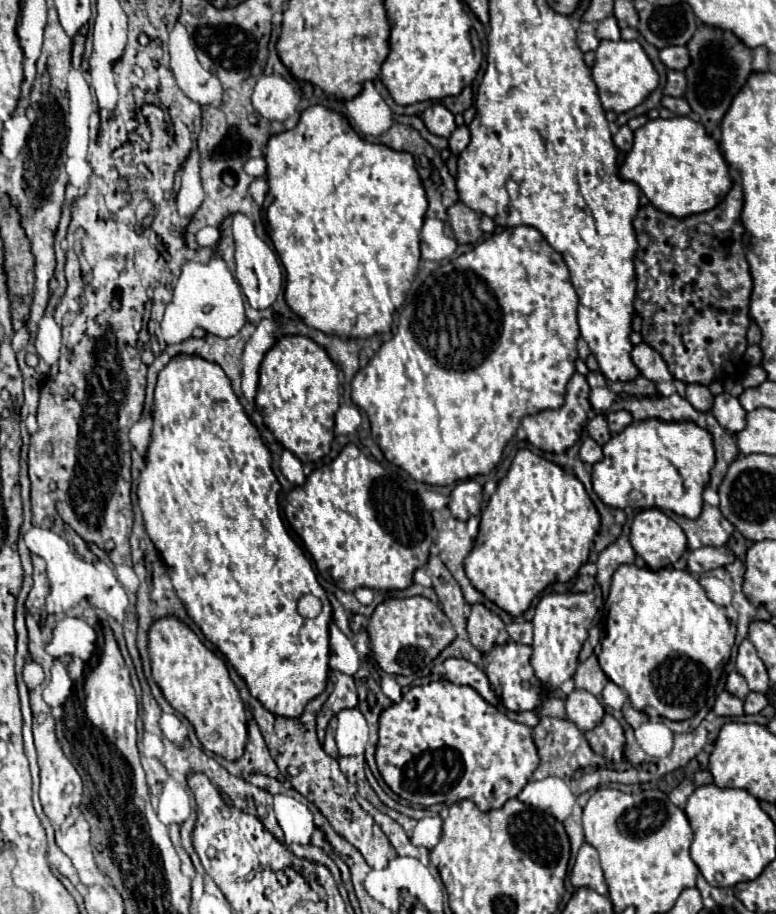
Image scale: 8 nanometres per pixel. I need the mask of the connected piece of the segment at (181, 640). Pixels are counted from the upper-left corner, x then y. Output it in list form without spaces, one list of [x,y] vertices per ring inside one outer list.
[[[163,619],[163,623],[155,623],[155,627],[151,627],[149,655],[155,683],[161,687],[165,699],[191,721],[201,745],[227,761],[237,761],[247,745],[247,717],[239,691],[229,679],[225,661],[217,657],[213,651],[209,651],[189,627],[183,627],[183,623],[179,623],[179,619]]]

